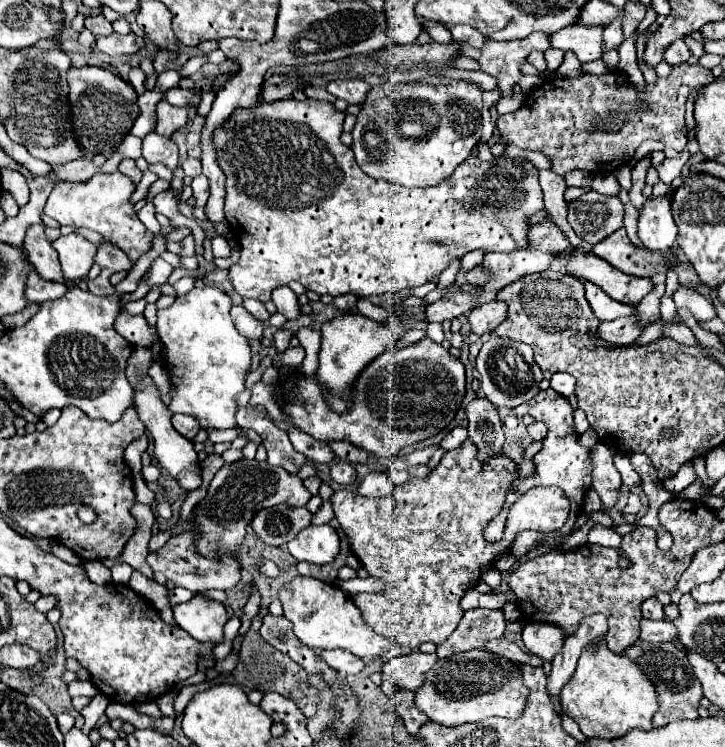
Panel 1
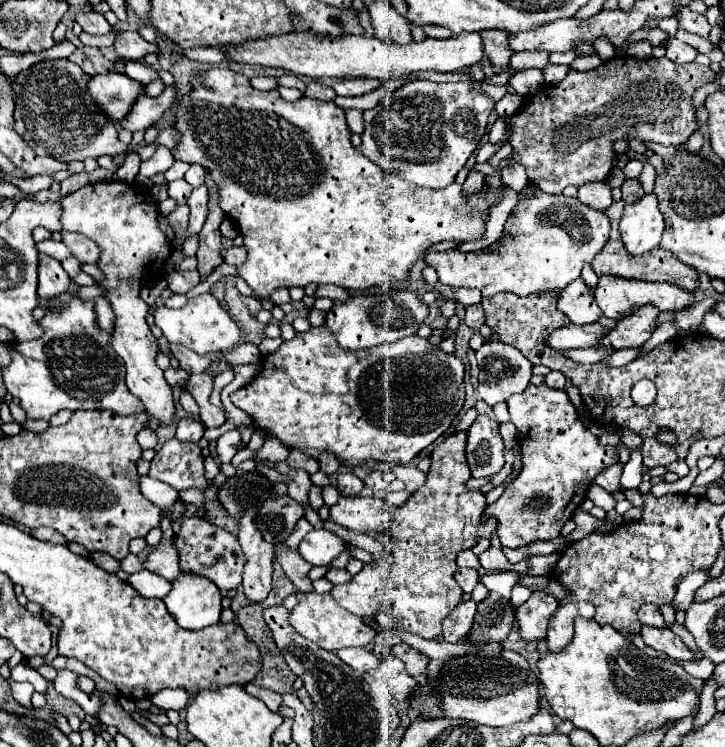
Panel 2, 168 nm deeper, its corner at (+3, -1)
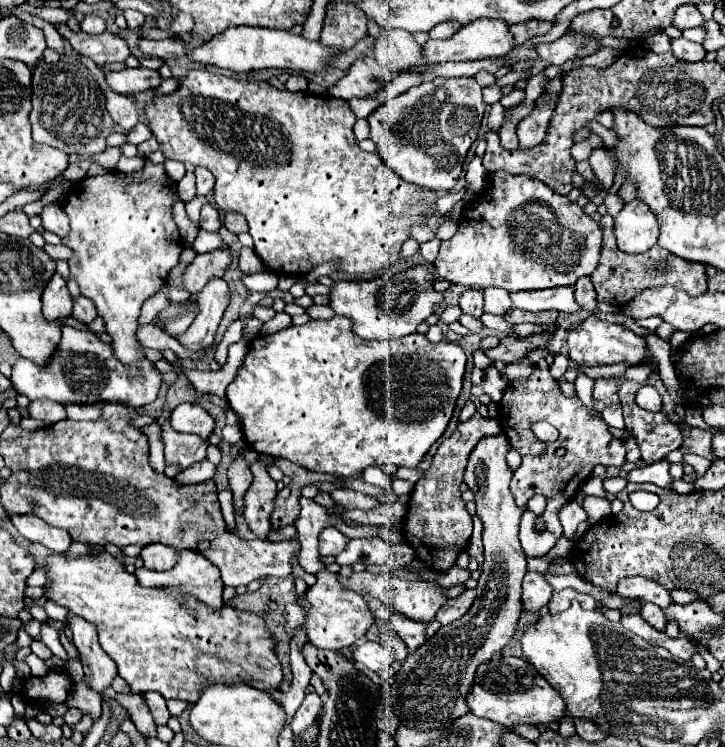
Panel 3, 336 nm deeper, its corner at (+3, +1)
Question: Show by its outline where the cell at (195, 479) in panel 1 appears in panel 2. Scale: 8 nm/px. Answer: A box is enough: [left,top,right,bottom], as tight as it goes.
[151,438,228,490]

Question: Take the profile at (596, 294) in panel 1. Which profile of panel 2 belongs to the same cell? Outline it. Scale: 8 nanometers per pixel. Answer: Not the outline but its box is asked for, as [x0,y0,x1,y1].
[555,278,601,324]

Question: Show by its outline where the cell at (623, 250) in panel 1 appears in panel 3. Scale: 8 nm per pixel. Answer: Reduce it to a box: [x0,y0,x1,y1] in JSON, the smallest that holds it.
[591,214,707,306]

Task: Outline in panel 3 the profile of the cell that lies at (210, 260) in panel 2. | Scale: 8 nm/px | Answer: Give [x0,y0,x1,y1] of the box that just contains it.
[177,278,229,350]

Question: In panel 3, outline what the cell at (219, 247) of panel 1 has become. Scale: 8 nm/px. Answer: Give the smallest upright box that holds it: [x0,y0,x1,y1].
[237,248,265,274]

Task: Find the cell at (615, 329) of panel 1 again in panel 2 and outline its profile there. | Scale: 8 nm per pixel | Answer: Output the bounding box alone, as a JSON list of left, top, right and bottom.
[545,324,609,350]

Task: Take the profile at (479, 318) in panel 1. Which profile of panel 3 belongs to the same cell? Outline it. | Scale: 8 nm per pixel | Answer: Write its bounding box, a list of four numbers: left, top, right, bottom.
[459,290,483,318]

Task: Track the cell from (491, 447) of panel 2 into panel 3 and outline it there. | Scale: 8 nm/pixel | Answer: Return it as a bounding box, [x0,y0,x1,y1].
[391,436,527,728]

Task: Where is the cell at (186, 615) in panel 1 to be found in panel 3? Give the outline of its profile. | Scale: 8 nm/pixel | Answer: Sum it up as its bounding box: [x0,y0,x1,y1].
[135,550,223,610]

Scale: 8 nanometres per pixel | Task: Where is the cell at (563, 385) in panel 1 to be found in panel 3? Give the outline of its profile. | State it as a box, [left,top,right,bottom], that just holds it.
[549,354,569,380]

